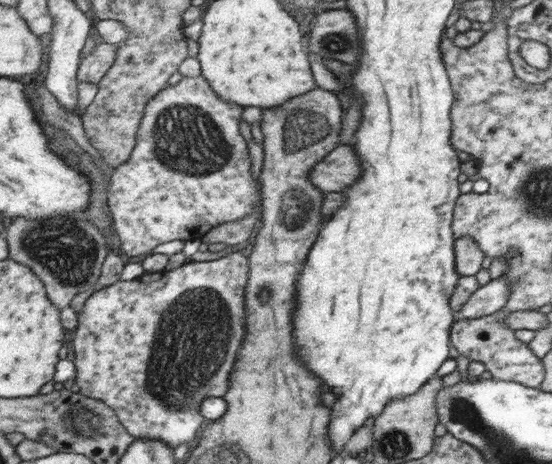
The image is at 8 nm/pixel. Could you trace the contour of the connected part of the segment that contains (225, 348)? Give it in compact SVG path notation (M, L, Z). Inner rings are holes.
M238 252L216 260L186 261L174 270L156 274L147 272L133 281L121 280L88 295L78 316L79 325L71 345L78 367L75 381L80 387L79 392L113 407L120 415L121 423L137 440L161 440L174 448L197 439L197 427L203 427L207 421L199 413L199 405L210 397L228 394L232 371L240 359L239 349L245 341L249 263L249 257ZM175 417L181 425L195 429L175 429Z

